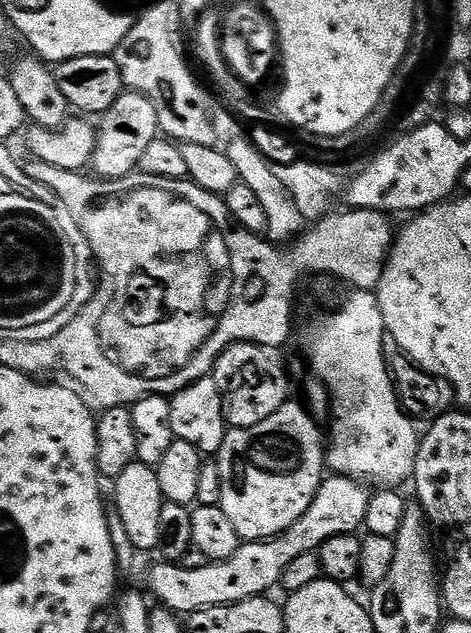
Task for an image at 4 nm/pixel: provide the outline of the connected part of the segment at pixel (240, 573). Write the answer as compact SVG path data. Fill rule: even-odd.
M331 474L324 479L323 485L317 490L317 494L313 498L313 502L309 506L309 510L305 510L305 514L301 514L301 518L297 518L297 522L293 522L293 526L289 526L281 534L276 536L271 536L268 540L252 540L250 542L240 543L239 549L229 557L227 560L216 560L214 562L203 562L200 568L183 568L187 566L180 566L175 562L159 562L159 565L151 572L151 592L150 595L156 596L159 599L158 603L164 608L170 608L172 612L176 614L190 614L192 612L200 612L202 608L220 608L222 604L236 604L242 600L252 600L255 596L267 596L270 593L270 588L280 583L282 581L283 575L285 574L285 566L289 566L289 562L293 562L293 558L301 558L301 554L306 552L318 553L319 547L321 547L325 542L329 542L329 538L334 536L349 536L358 533L360 529L363 528L363 523L365 522L365 510L367 509L367 502L369 499L369 492L366 487L360 481L353 480L349 476L340 476L338 474Z

